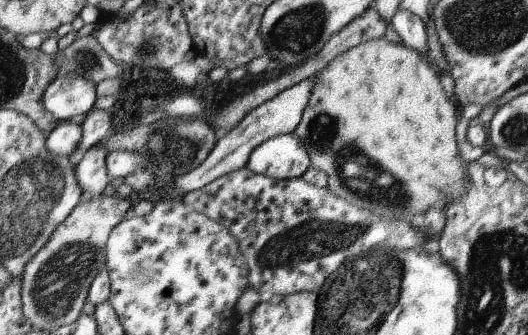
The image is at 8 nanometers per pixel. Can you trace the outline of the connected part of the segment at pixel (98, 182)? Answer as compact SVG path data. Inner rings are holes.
M98 143L91 145L83 157L74 164L74 175L81 189L81 193L85 193L89 199L91 197L99 197L105 189L110 179L106 174L105 157L107 151L103 147L99 147Z

